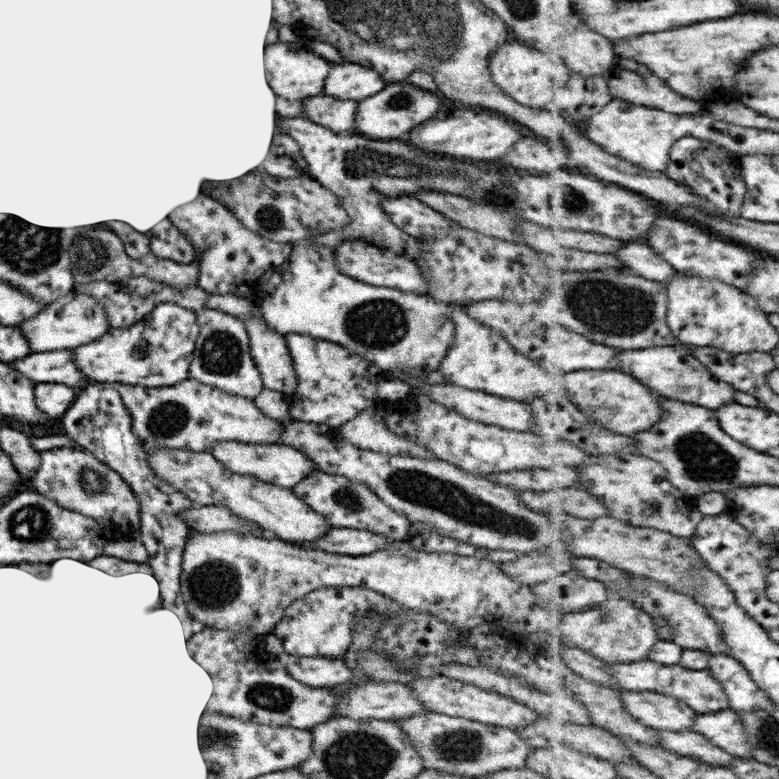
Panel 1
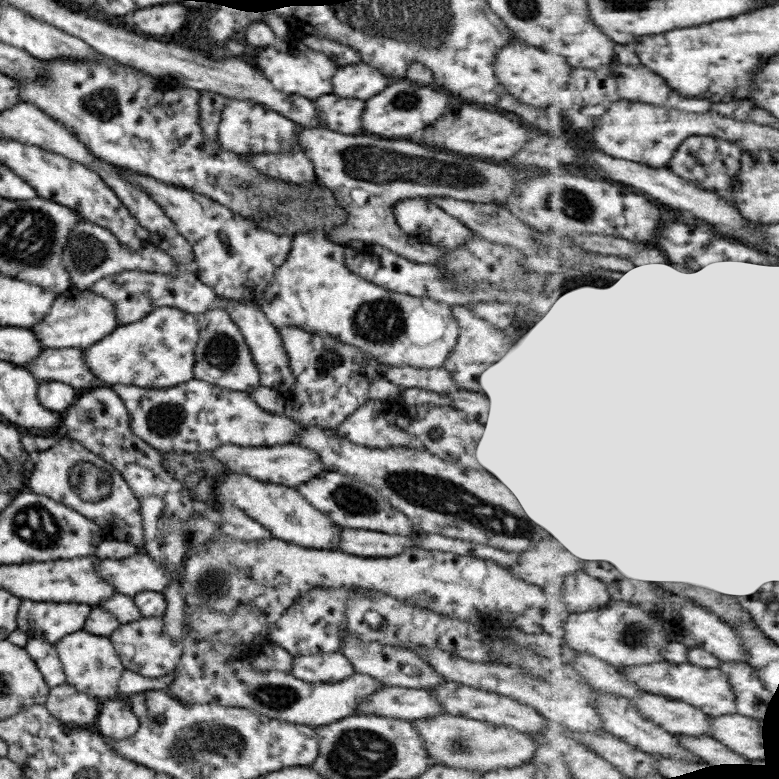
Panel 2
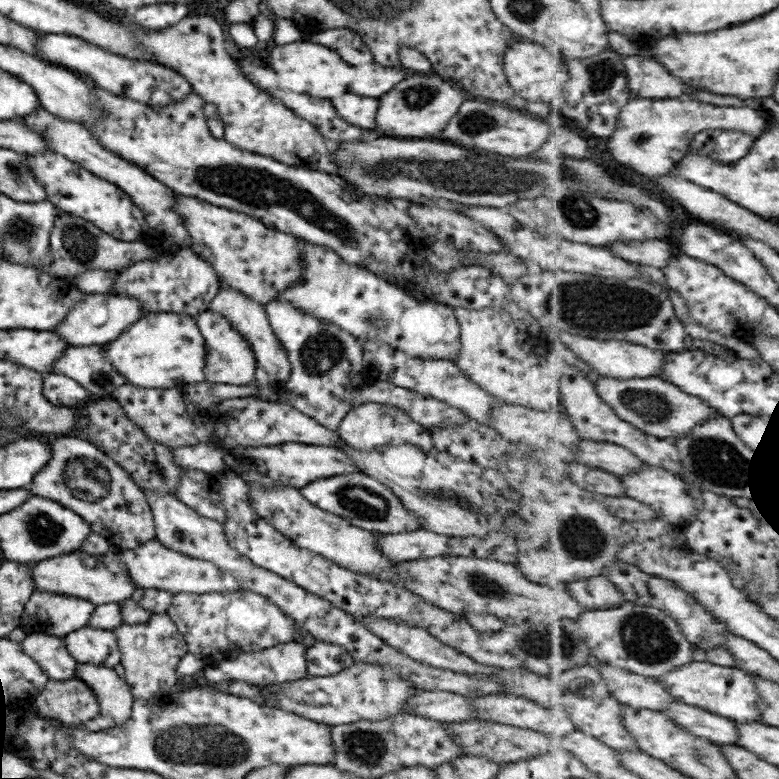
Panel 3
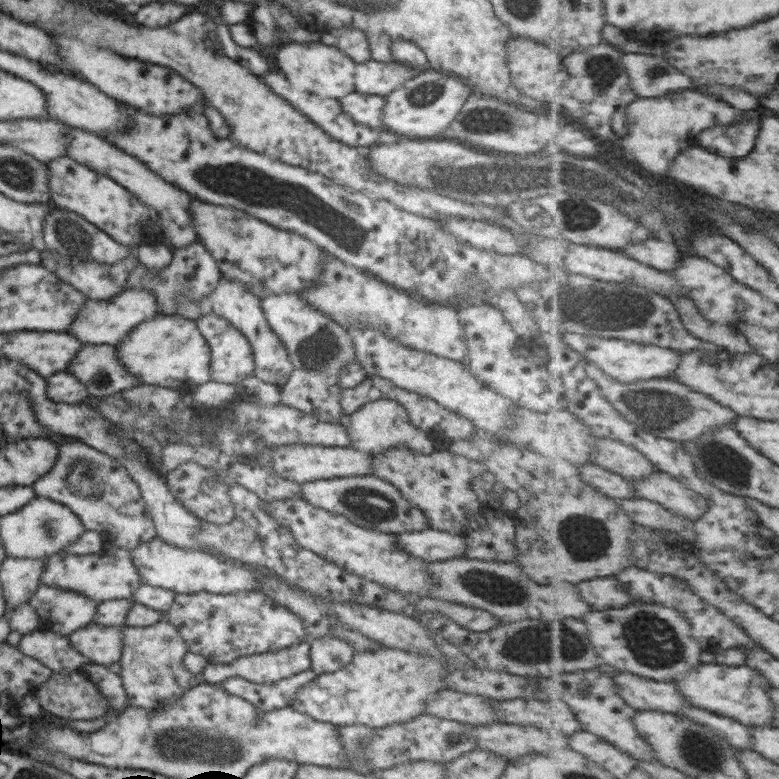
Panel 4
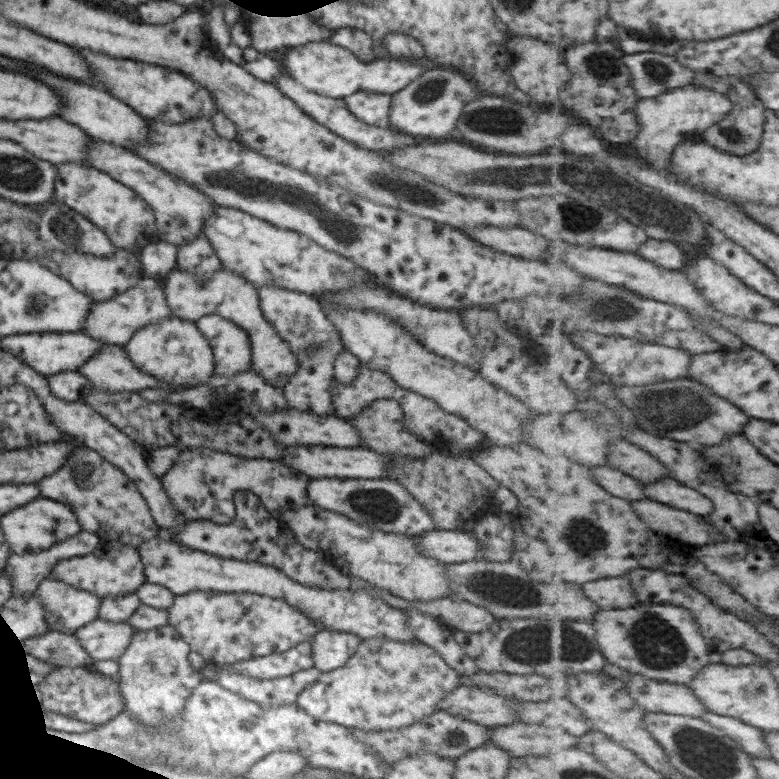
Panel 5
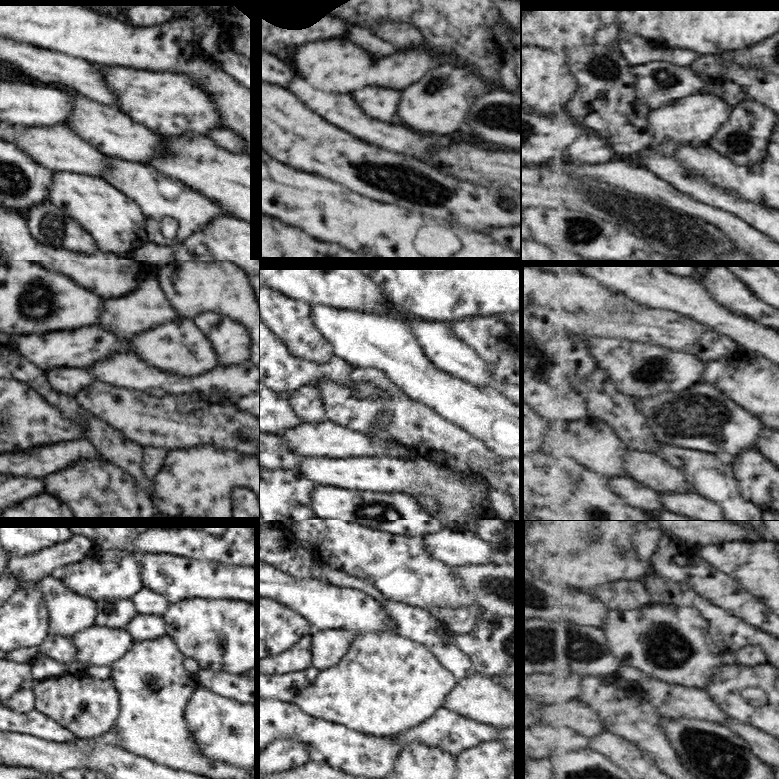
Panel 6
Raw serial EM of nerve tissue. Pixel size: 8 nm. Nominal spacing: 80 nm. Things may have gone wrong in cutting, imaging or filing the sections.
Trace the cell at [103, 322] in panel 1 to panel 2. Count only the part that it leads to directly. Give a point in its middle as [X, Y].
[78, 319]

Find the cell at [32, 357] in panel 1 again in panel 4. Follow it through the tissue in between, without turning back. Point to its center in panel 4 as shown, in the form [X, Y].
[96, 367]

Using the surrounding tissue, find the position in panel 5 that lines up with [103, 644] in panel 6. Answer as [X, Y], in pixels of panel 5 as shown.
[109, 636]

